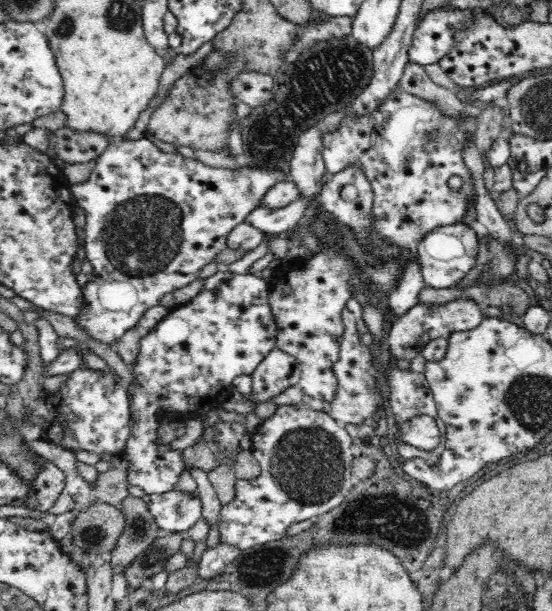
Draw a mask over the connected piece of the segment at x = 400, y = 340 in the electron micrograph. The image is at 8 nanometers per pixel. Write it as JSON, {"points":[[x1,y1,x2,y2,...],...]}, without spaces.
{"points":[[461,297,450,303,440,303,440,305,428,305,419,301,389,327,388,345,392,357,394,360,411,362,418,355,423,355,423,349,430,341,438,339,438,337,448,340,452,333,477,328,485,318,481,308,475,301]]}

